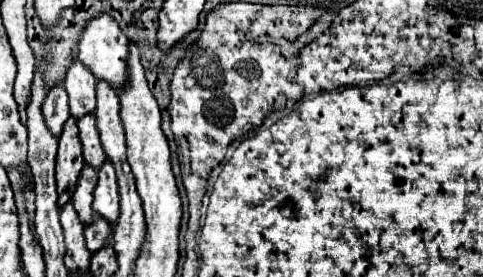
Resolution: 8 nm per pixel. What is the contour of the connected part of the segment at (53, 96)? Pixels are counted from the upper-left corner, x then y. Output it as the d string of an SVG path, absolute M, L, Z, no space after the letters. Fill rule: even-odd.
M61 85L49 89L47 99L45 99L45 103L43 103L43 115L45 115L47 127L53 131L55 137L59 137L65 121L69 119L67 93L65 93L65 89L63 89Z

